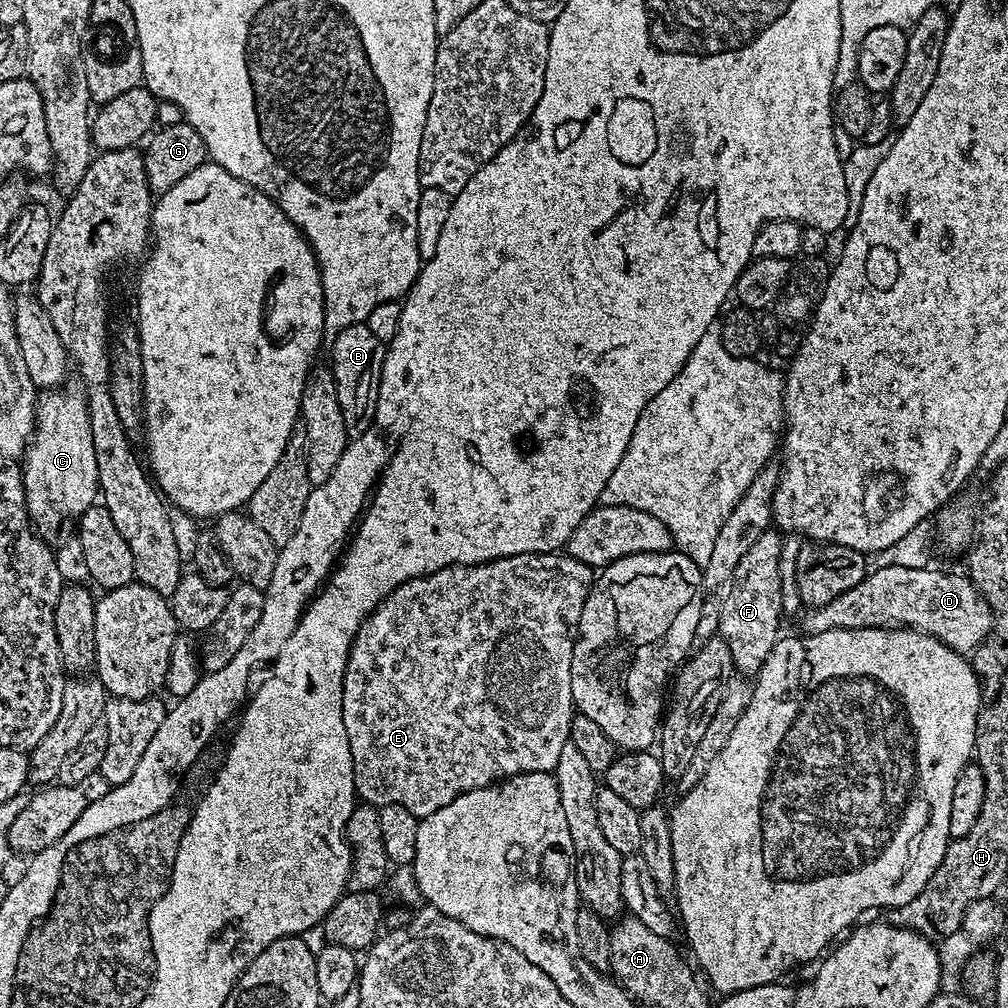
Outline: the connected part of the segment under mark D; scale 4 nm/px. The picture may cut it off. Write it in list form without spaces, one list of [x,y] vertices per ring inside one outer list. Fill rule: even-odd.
[[[886,566],[868,573],[854,590],[838,594],[834,602],[821,608],[809,608],[803,613],[805,633],[825,632],[835,628],[913,628],[940,640],[947,648],[961,654],[971,653],[990,634],[992,607],[967,575],[939,572],[933,566],[906,569]]]

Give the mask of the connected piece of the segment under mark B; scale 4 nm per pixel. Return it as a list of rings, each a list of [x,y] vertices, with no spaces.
[[[367,323],[346,326],[346,330],[335,333],[331,340],[330,367],[334,382],[338,386],[338,406],[342,406],[342,422],[346,422],[349,440],[356,440],[364,436],[374,422],[386,345],[378,342],[374,334],[370,334]]]

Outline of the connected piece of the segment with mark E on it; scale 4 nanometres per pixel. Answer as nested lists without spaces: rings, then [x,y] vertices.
[[[535,552],[534,554],[503,556],[497,560],[490,561],[489,564],[455,564],[449,568],[438,570],[429,576],[423,576],[417,580],[400,584],[395,588],[362,622],[346,662],[346,674],[344,675],[344,685],[342,686],[342,722],[346,726],[346,738],[350,738],[350,754],[352,755],[352,765],[354,766],[354,786],[356,787],[357,797],[365,804],[377,806],[397,804],[398,806],[406,806],[406,810],[413,812],[417,818],[423,818],[434,814],[434,810],[442,810],[442,806],[454,802],[454,798],[458,798],[463,792],[469,792],[475,788],[485,788],[487,784],[507,780],[509,776],[517,776],[523,772],[552,772],[558,766],[558,754],[562,754],[562,746],[570,743],[572,718],[574,715],[572,702],[572,651],[576,641],[576,631],[582,618],[582,606],[586,602],[588,591],[592,589],[593,583],[594,572],[587,564],[578,562],[567,554],[541,554]]]

